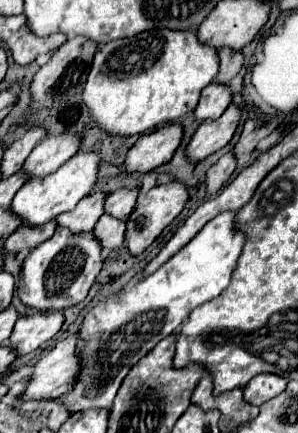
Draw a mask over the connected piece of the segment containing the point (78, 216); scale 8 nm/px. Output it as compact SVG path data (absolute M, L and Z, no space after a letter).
M94 191L92 195L88 195L88 199L82 199L76 205L76 209L72 209L72 211L56 217L58 225L68 227L72 233L92 231L94 225L96 225L96 221L104 213L104 199L106 199L106 193Z

